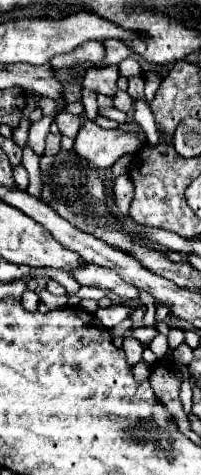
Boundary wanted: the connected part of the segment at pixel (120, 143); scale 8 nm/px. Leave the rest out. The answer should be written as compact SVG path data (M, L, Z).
M85 121L75 139L75 153L95 165L97 169L109 169L121 155L137 151L145 143L145 135L133 137L123 133L121 129L107 131L95 125L93 121Z

